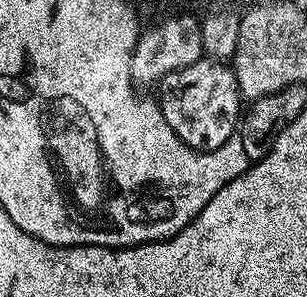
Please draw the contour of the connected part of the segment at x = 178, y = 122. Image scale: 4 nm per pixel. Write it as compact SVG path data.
M214 59L189 63L189 67L169 71L169 75L162 77L157 92L165 123L169 123L189 147L209 151L221 147L225 139L236 136L241 121L241 98L235 70L230 64Z

